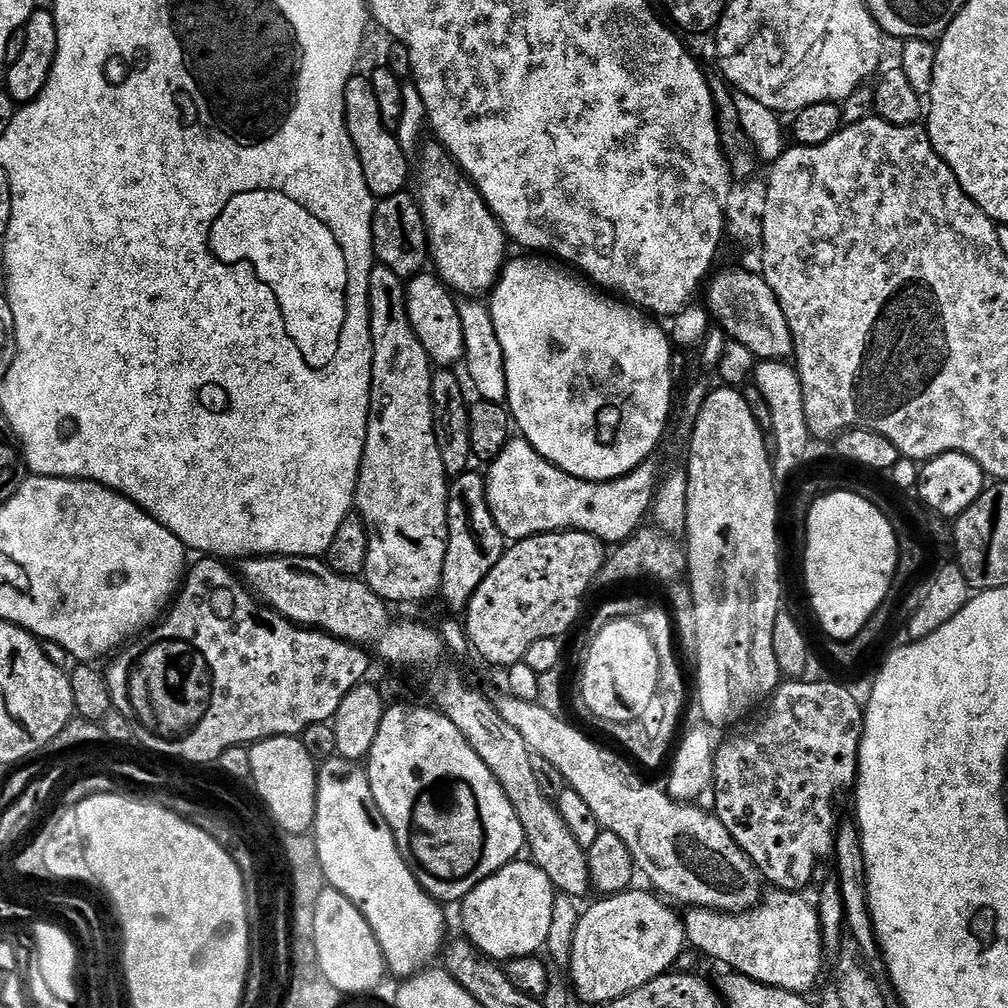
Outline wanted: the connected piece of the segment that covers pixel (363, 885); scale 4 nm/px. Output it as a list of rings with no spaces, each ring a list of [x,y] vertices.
[[[339,758],[331,760],[319,765],[316,790],[314,843],[316,858],[320,862],[325,881],[343,896],[350,898],[354,906],[358,906],[370,930],[374,930],[378,938],[378,946],[382,950],[384,963],[391,975],[392,972],[396,976],[404,976],[400,978],[415,978],[421,975],[427,969],[424,967],[434,963],[440,951],[440,955],[445,951],[443,912],[445,909],[416,881],[416,875],[401,854],[400,847],[396,845],[396,839],[386,818],[382,818],[374,802],[367,771],[359,763],[350,760]]]

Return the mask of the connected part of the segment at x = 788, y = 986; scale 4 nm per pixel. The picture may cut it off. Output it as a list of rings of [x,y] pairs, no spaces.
[[[779,890],[769,892],[769,896],[767,893],[758,907],[745,914],[723,914],[711,912],[708,908],[692,908],[689,916],[683,917],[687,943],[691,947],[693,944],[701,957],[709,956],[710,959],[725,964],[728,967],[725,969],[750,978],[754,982],[771,988],[781,988],[787,992],[808,994],[808,991],[819,982],[820,971],[824,968],[826,958],[817,909],[811,903],[808,905],[803,900],[805,898],[803,895]]]

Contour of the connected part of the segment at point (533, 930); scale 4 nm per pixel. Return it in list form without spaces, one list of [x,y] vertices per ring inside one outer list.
[[[513,862],[506,865],[487,884],[494,890],[490,924],[486,922],[480,940],[471,940],[471,944],[497,962],[527,960],[535,957],[535,952],[543,953],[549,947],[552,925],[557,920],[555,902],[558,893],[552,887],[550,878],[546,878],[537,864]]]

